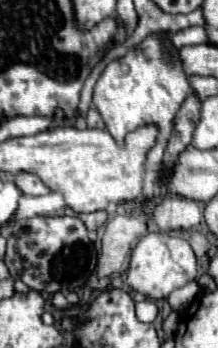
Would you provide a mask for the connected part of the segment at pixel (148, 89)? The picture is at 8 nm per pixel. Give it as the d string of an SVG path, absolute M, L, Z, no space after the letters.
M155 33L147 35L137 47L129 49L123 59L109 63L95 85L93 103L99 109L107 131L117 141L121 141L121 135L127 135L143 125L155 125L159 129L157 141L147 153L143 174L143 199L153 199L157 194L155 179L159 172L159 163L163 161L177 111L181 109L189 93L189 77L181 69L177 49L169 43L169 39L159 39Z

